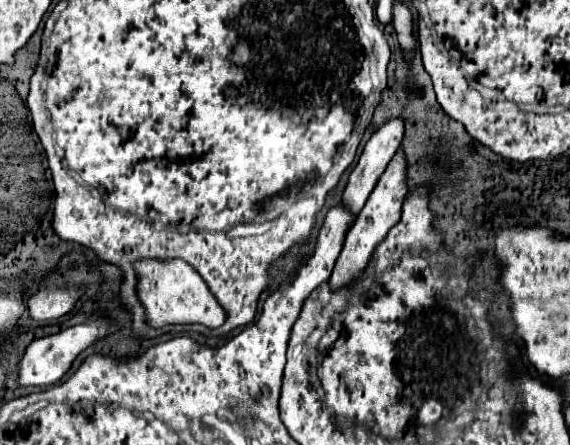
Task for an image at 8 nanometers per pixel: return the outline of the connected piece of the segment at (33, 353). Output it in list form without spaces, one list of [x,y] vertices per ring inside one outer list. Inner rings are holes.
[[[98,319],[94,323],[88,323],[88,325],[76,325],[76,327],[70,327],[70,329],[64,329],[56,335],[48,335],[48,337],[42,337],[42,339],[34,339],[20,363],[18,363],[18,387],[44,387],[44,385],[54,385],[72,365],[72,361],[78,357],[80,351],[84,351],[86,347],[90,347],[98,337],[104,337],[106,333],[112,333],[116,331],[116,327],[106,321],[106,319]]]

